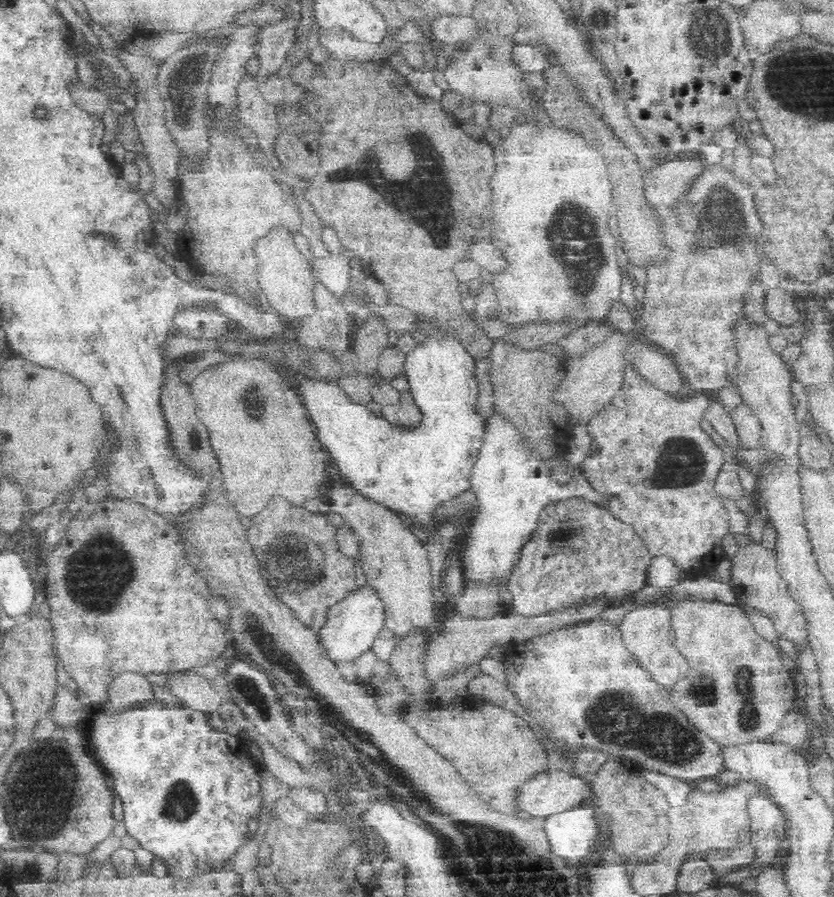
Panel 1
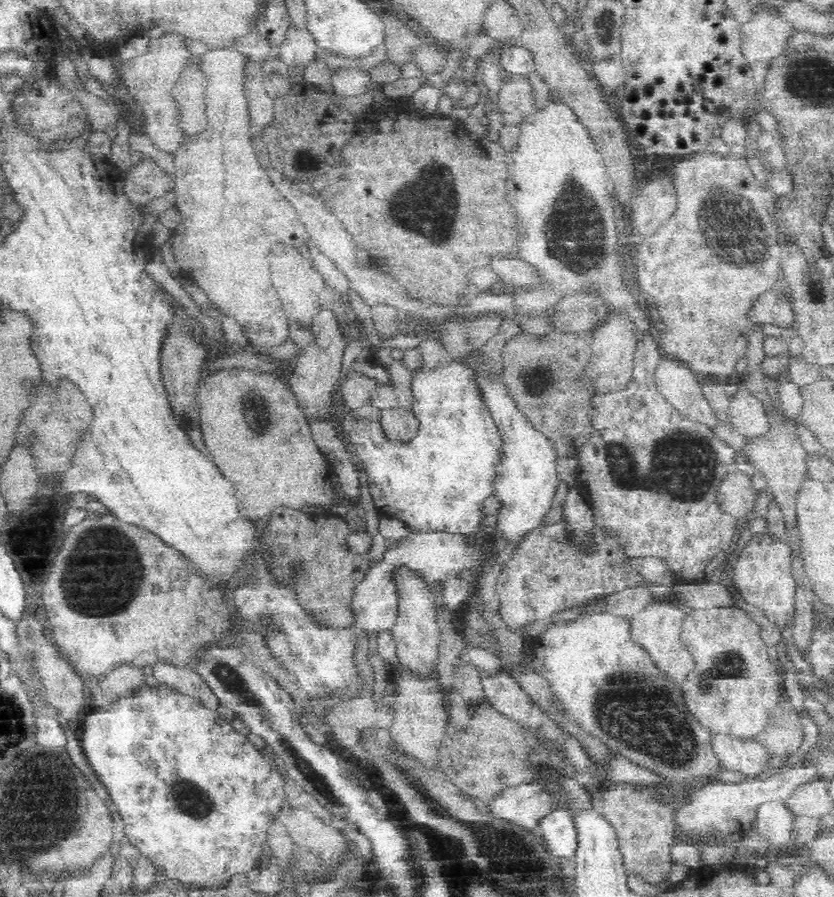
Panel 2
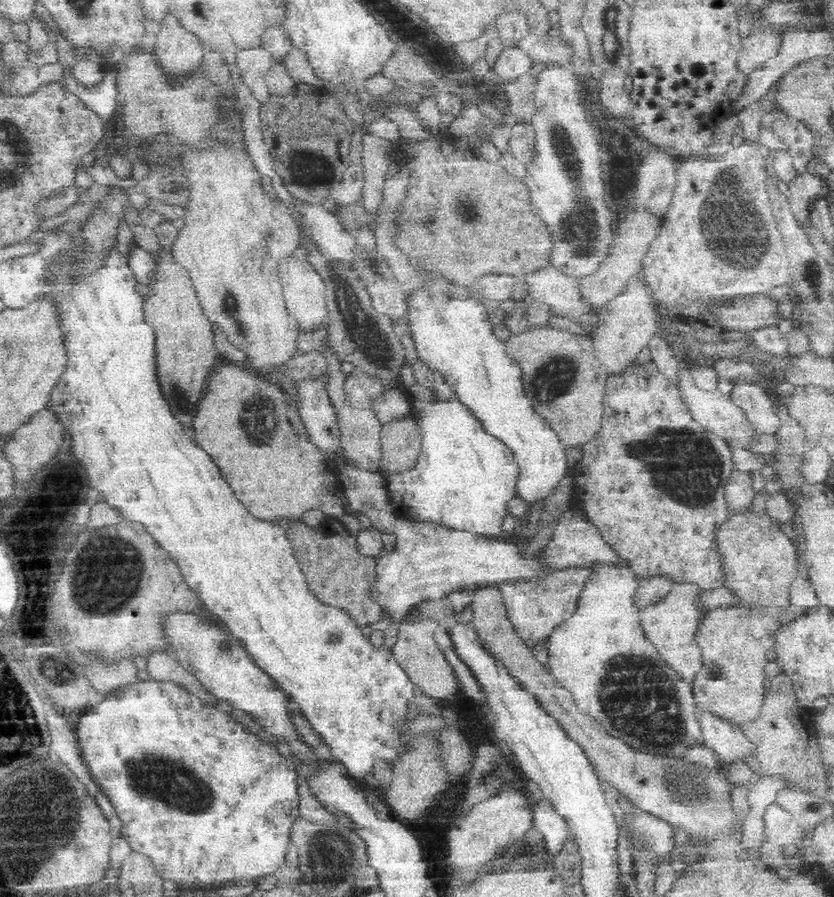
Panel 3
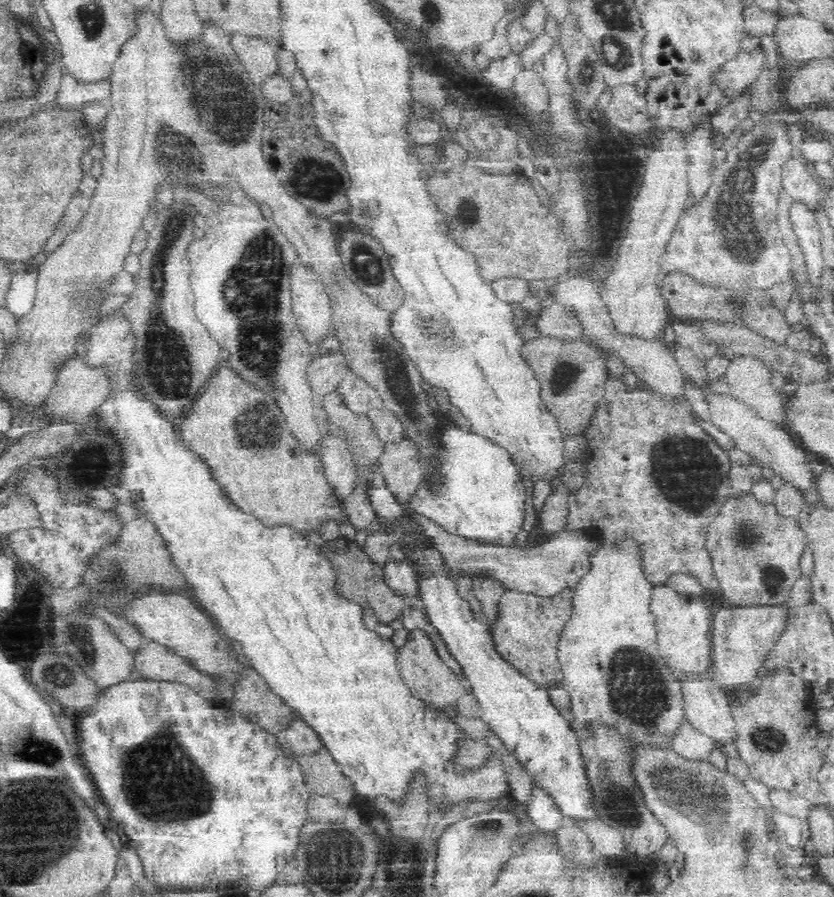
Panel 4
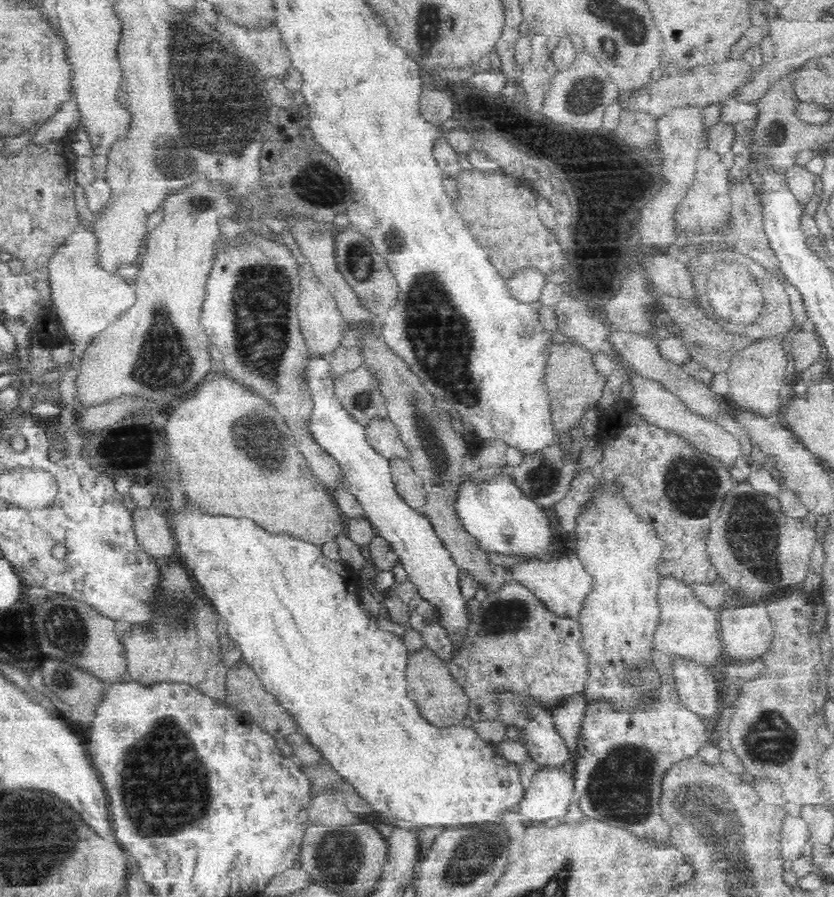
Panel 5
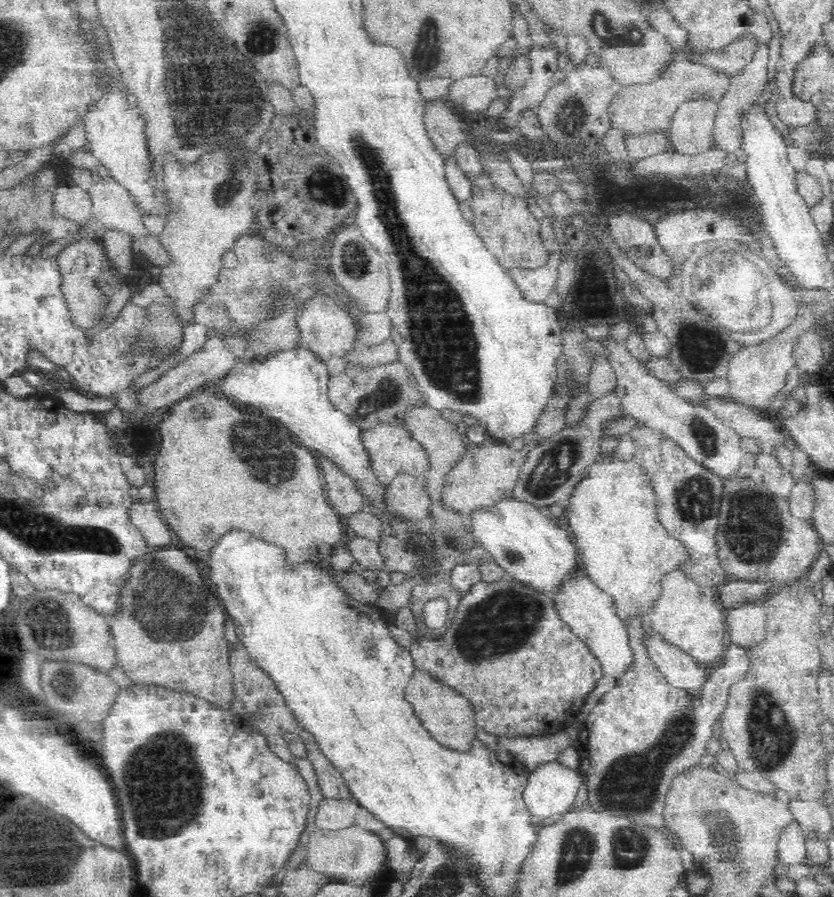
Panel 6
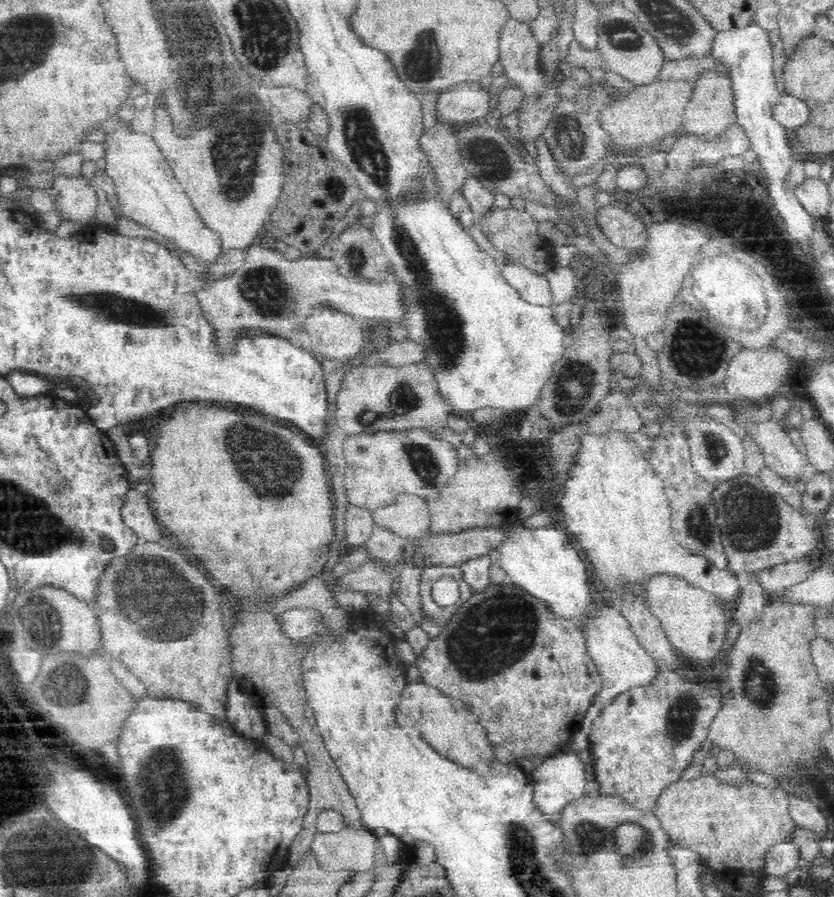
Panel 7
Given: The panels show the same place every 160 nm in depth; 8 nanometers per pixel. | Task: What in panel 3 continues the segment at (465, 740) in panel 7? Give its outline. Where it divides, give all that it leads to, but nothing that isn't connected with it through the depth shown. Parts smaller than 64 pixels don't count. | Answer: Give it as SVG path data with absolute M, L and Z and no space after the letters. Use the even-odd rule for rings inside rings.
M424 600L412 605L409 609L410 614L414 616L414 620L403 620L400 624L397 624L397 637L392 650L393 657L406 671L419 693L442 700L448 698L448 696L454 696L460 691L460 687L452 666L446 661L444 653L434 640L434 632L437 631L438 623L431 617L426 618L427 612L424 606L426 606Z

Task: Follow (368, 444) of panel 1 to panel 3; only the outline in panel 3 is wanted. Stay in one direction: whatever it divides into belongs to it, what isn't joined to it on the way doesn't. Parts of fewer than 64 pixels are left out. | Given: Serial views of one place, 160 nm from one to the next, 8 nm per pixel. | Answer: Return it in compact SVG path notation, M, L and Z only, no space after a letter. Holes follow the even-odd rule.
M434 394L433 401L427 407L417 410L416 416L418 416L418 420L420 420L418 427L421 436L421 449L416 457L415 463L412 465L412 468L390 473L386 478L387 495L389 496L392 509L396 510L398 515L408 520L413 520L414 522L441 523L442 526L452 530L468 531L490 538L501 538L502 522L504 518L508 516L506 513L507 502L515 496L516 479L519 471L510 447L506 446L498 437L488 433L488 431L484 429L482 421L470 411L468 405L464 405L464 403L458 399L456 394L452 394L450 400L440 400L440 398L437 398Z

